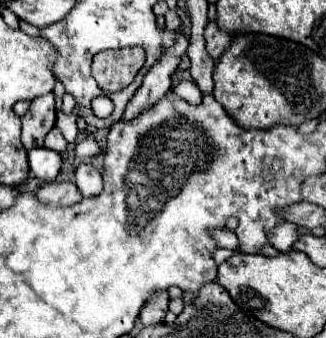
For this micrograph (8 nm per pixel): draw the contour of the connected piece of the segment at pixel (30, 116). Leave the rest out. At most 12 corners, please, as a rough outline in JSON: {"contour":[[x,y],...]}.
{"contour":[[55,95],[31,100],[21,116],[27,150],[43,146],[55,126]]}

